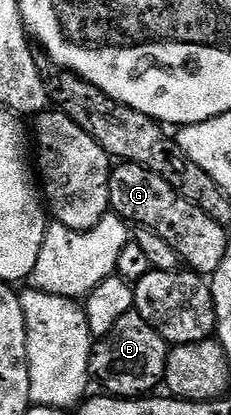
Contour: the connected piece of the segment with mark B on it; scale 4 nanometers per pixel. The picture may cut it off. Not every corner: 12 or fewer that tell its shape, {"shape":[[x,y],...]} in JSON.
{"shape":[[138,312],[90,354],[102,393],[145,398],[165,379],[170,345]]}

